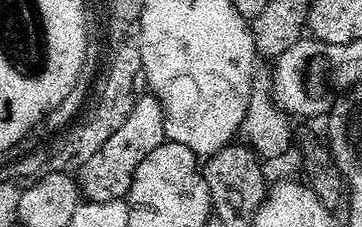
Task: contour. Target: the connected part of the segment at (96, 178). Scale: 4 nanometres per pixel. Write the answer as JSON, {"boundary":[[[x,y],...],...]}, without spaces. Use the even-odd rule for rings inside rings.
{"boundary":[[[150,93],[140,94],[135,100],[127,123],[123,123],[123,127],[119,127],[119,131],[111,135],[111,139],[107,139],[103,147],[99,147],[99,151],[95,151],[95,155],[91,155],[91,159],[87,159],[87,163],[76,174],[75,180],[82,198],[95,203],[128,198],[131,180],[134,179],[137,167],[166,140],[165,118],[165,112],[157,97]]]}

